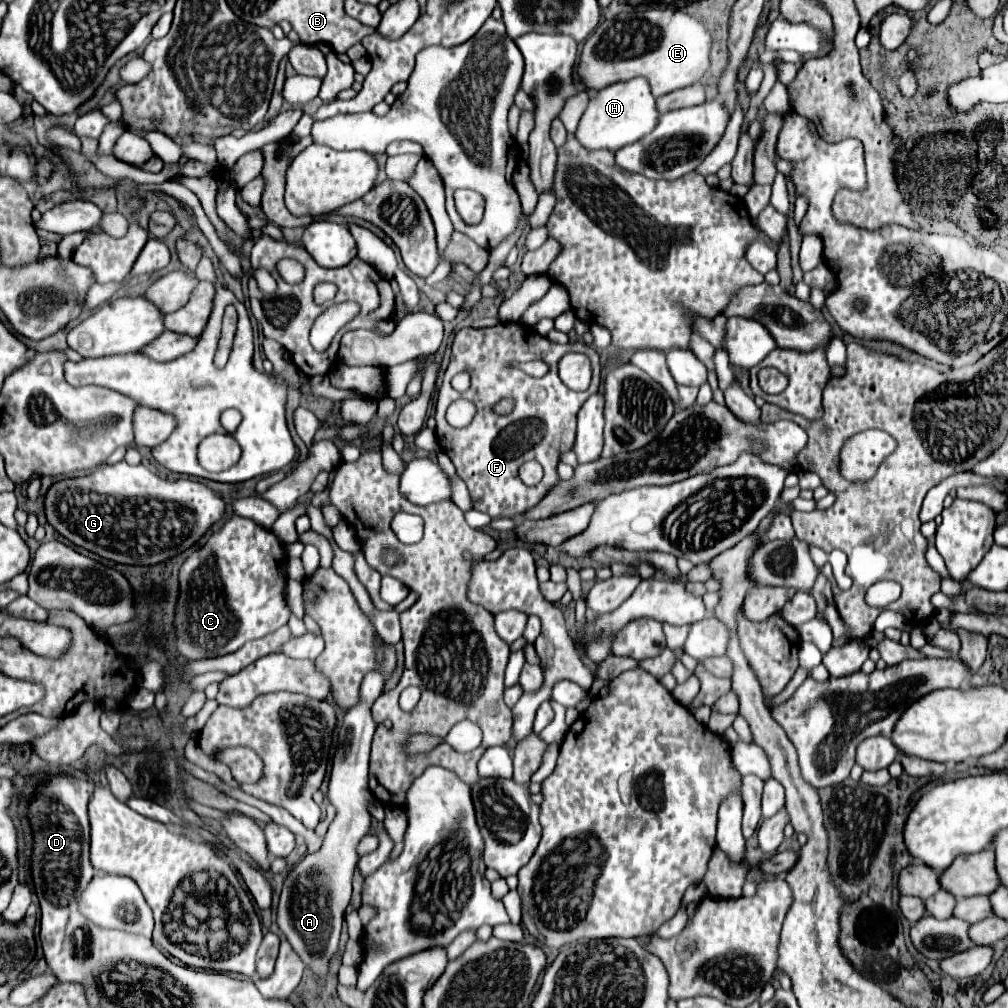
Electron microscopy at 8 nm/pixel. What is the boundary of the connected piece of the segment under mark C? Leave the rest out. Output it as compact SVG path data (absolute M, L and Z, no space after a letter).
M232 516L180 568L180 598L174 620L178 650L190 660L214 658L278 630L290 616L284 586L286 550L282 542L252 520Z

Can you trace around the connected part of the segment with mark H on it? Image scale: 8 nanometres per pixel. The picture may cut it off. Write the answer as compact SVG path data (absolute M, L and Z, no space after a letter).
M634 78L628 82L616 82L600 92L596 92L580 118L576 128L576 138L586 150L610 150L616 152L626 144L638 142L642 136L654 130L658 120L656 100L644 78Z

